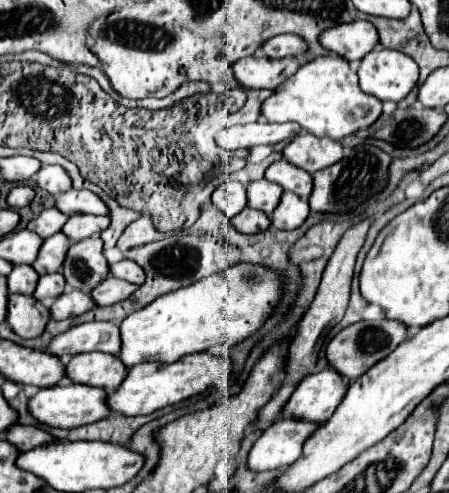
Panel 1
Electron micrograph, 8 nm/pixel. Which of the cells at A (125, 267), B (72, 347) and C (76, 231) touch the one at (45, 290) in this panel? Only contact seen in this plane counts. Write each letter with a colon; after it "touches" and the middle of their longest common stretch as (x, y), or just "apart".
A: apart
B: apart
C: apart

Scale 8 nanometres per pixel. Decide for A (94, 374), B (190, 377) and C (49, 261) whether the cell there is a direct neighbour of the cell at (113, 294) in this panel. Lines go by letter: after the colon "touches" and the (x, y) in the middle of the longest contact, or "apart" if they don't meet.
A: apart
B: apart
C: apart

